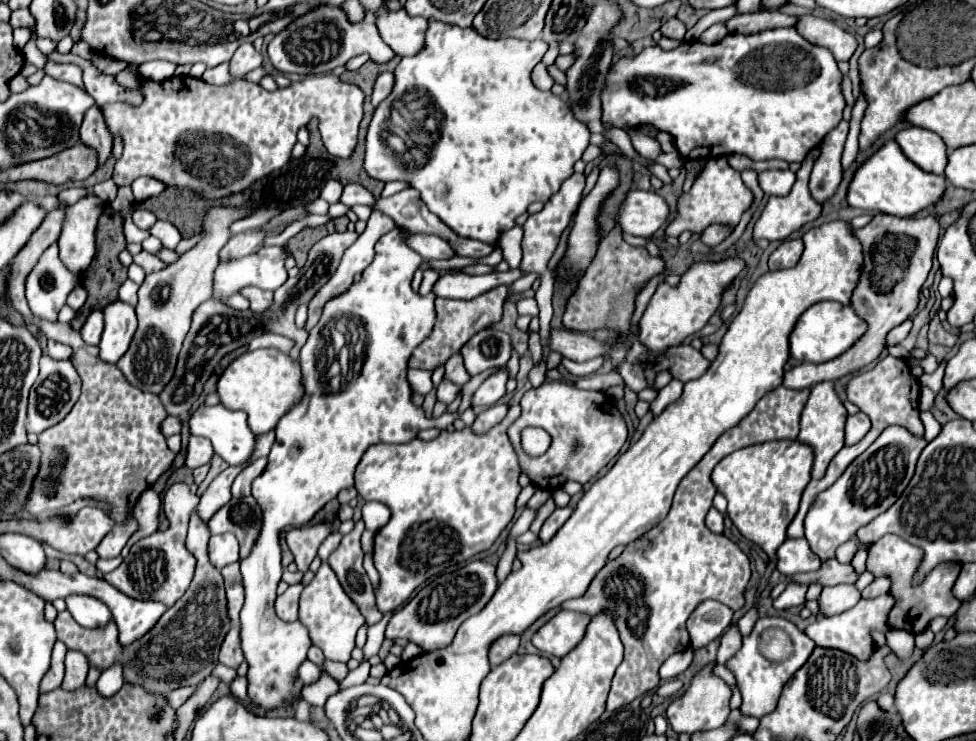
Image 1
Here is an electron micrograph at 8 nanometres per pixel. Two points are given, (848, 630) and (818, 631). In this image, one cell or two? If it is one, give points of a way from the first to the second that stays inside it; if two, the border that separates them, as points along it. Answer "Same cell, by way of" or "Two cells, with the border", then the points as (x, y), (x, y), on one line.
Same cell, by way of (833, 627)

